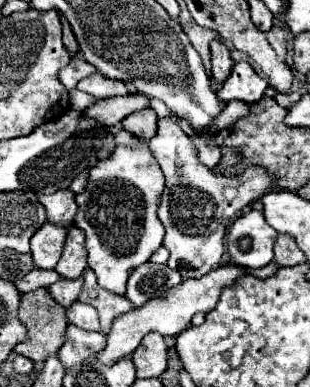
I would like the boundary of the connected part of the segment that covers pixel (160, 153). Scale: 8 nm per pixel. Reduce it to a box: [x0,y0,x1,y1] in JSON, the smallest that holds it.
[149,117,273,279]

